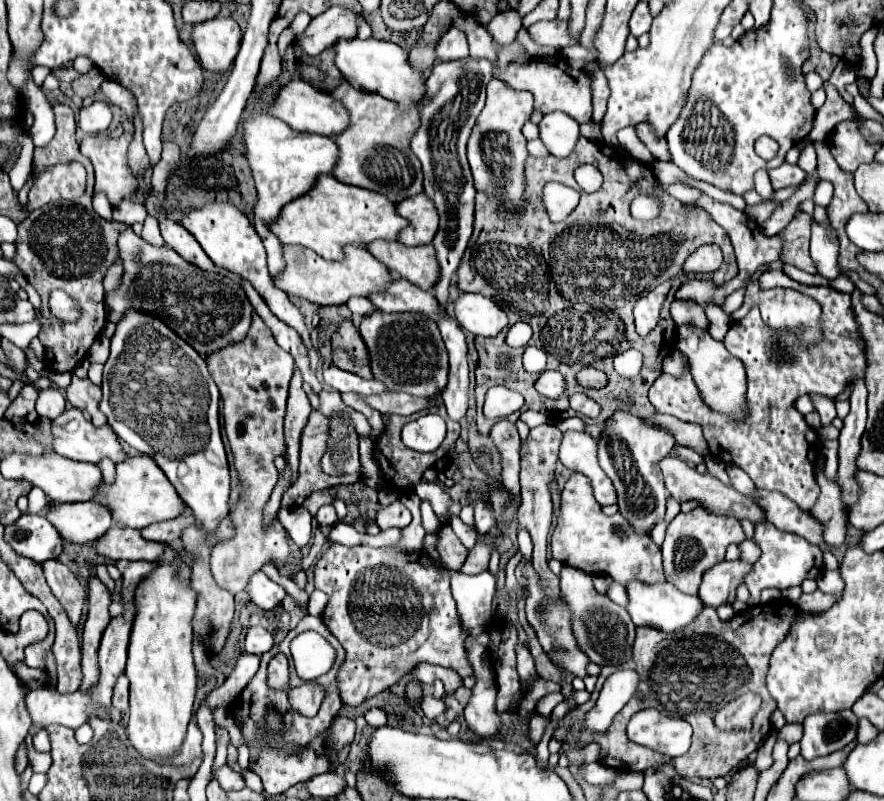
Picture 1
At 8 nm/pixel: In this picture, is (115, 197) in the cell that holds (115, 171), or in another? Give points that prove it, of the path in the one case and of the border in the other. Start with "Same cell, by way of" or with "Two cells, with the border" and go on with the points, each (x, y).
Same cell, by way of (117, 184)

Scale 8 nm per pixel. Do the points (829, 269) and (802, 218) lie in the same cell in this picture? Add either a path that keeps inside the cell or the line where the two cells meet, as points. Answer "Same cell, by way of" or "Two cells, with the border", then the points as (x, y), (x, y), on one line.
Two cells, with the border (814, 222), (813, 226), (811, 227), (810, 254), (812, 260), (814, 261), (814, 264), (816, 265), (817, 273)

